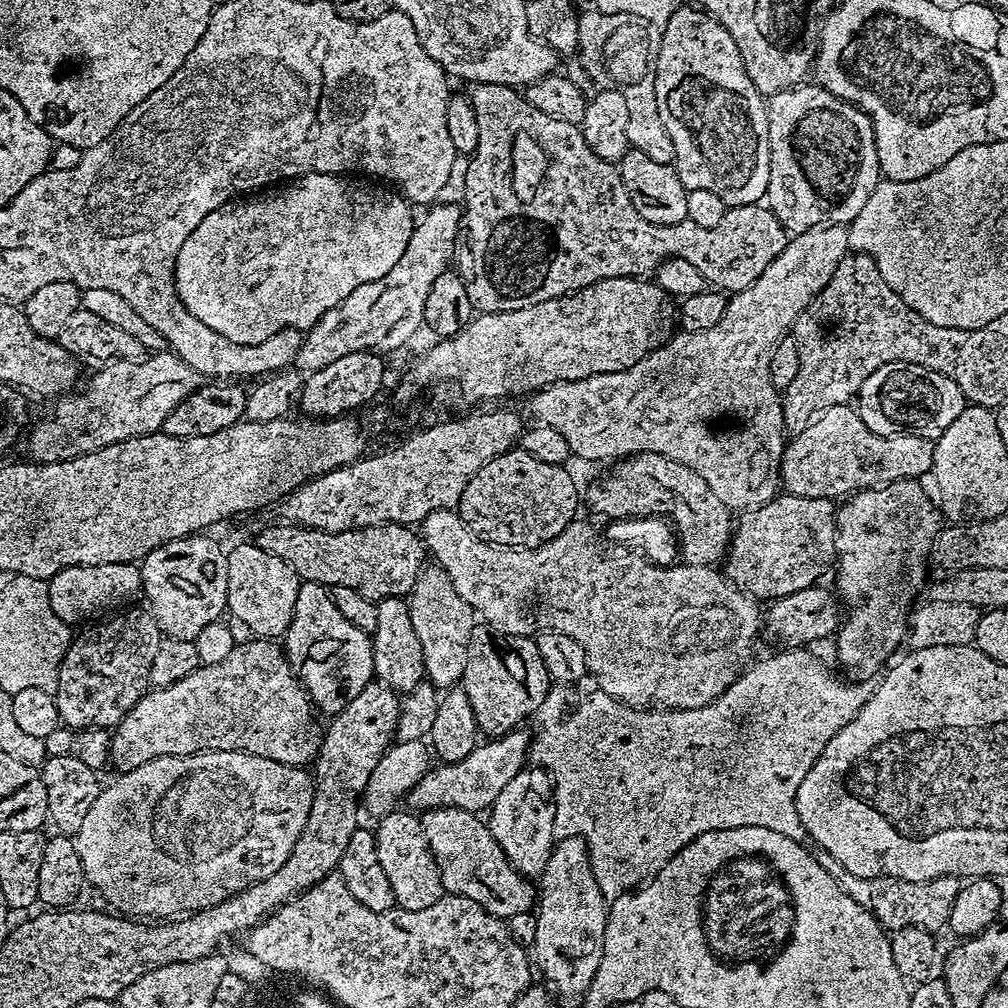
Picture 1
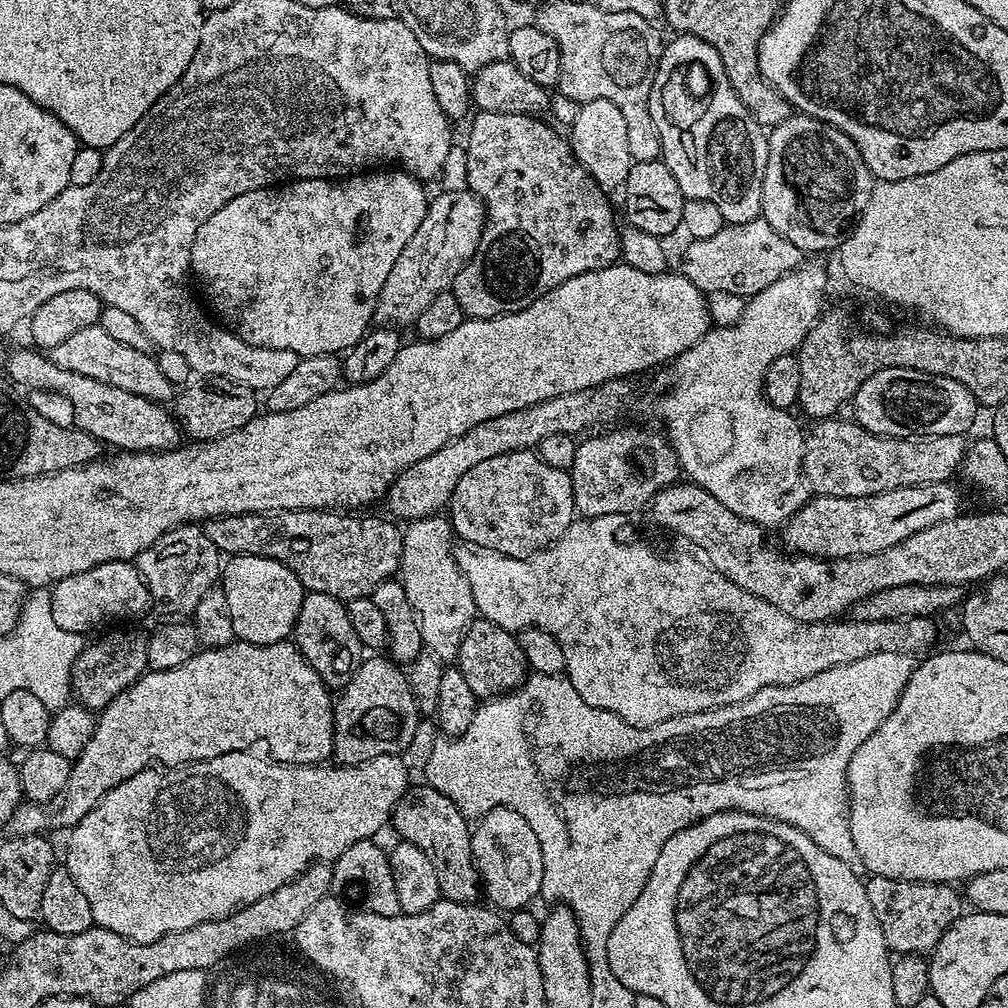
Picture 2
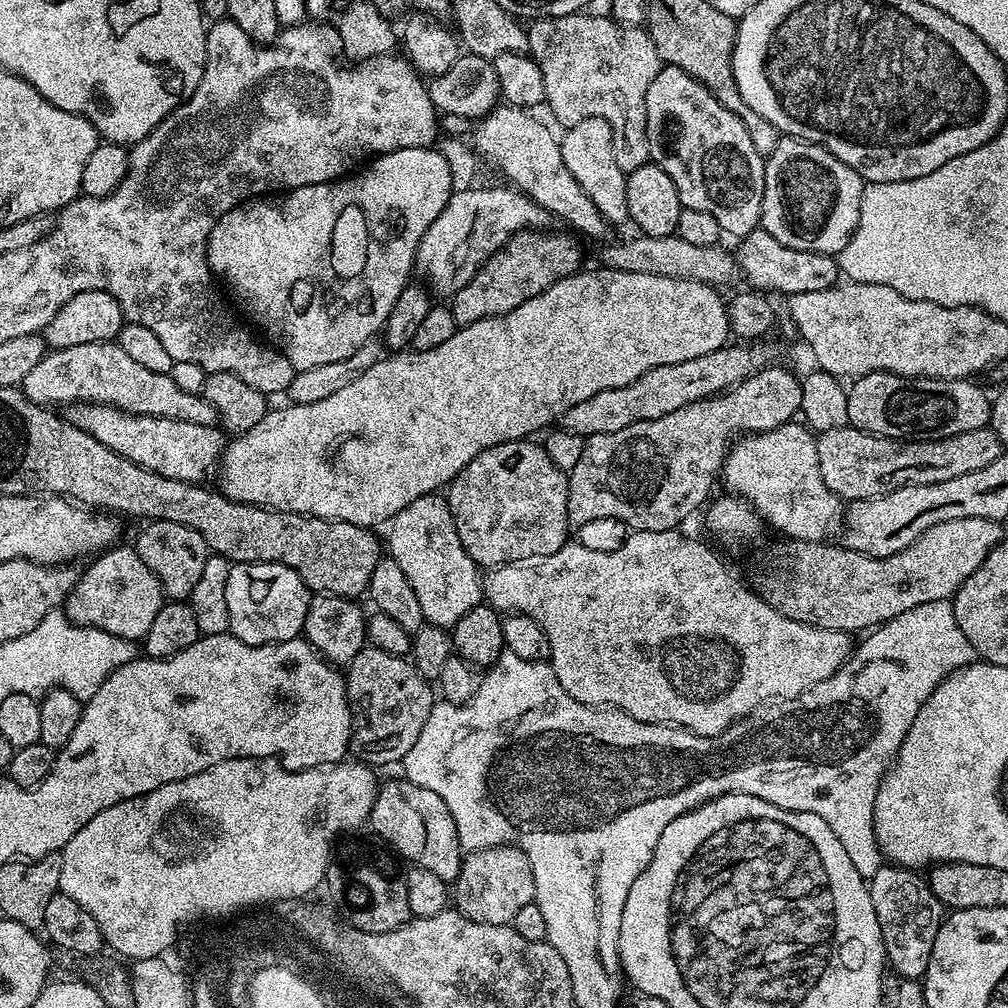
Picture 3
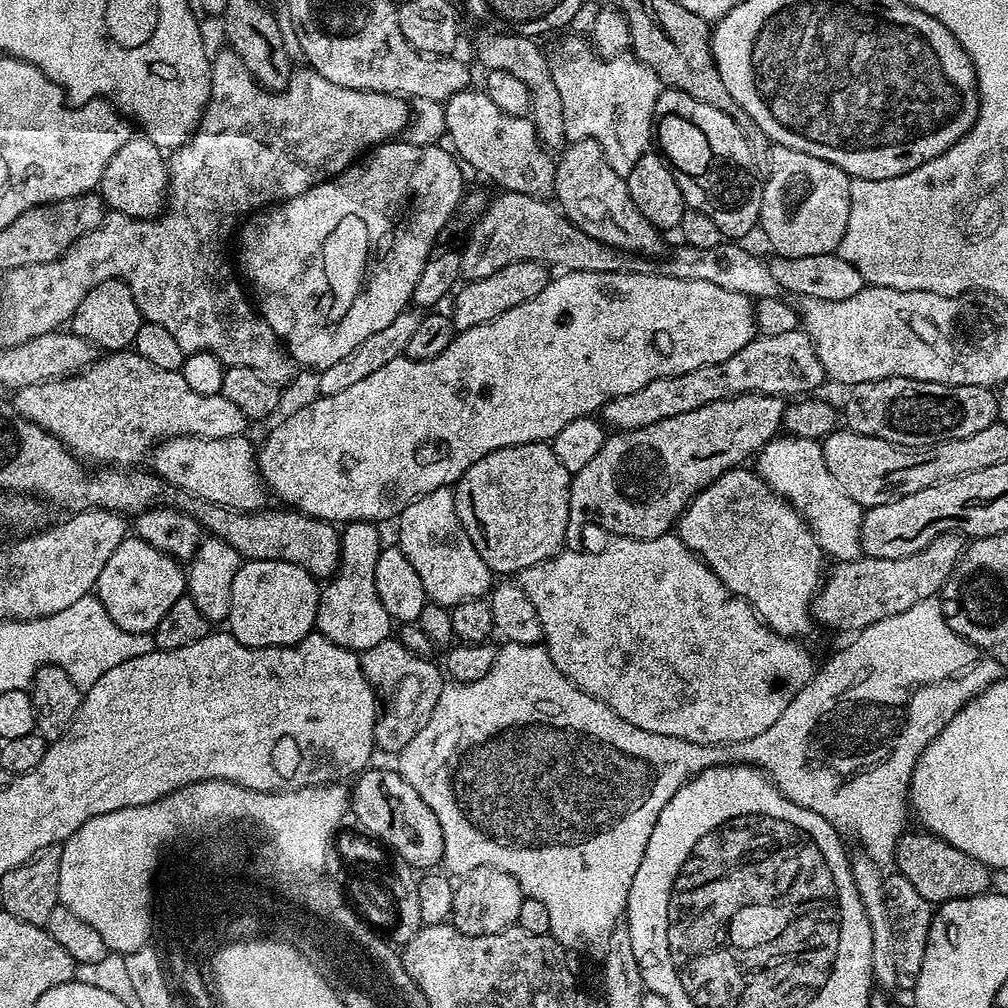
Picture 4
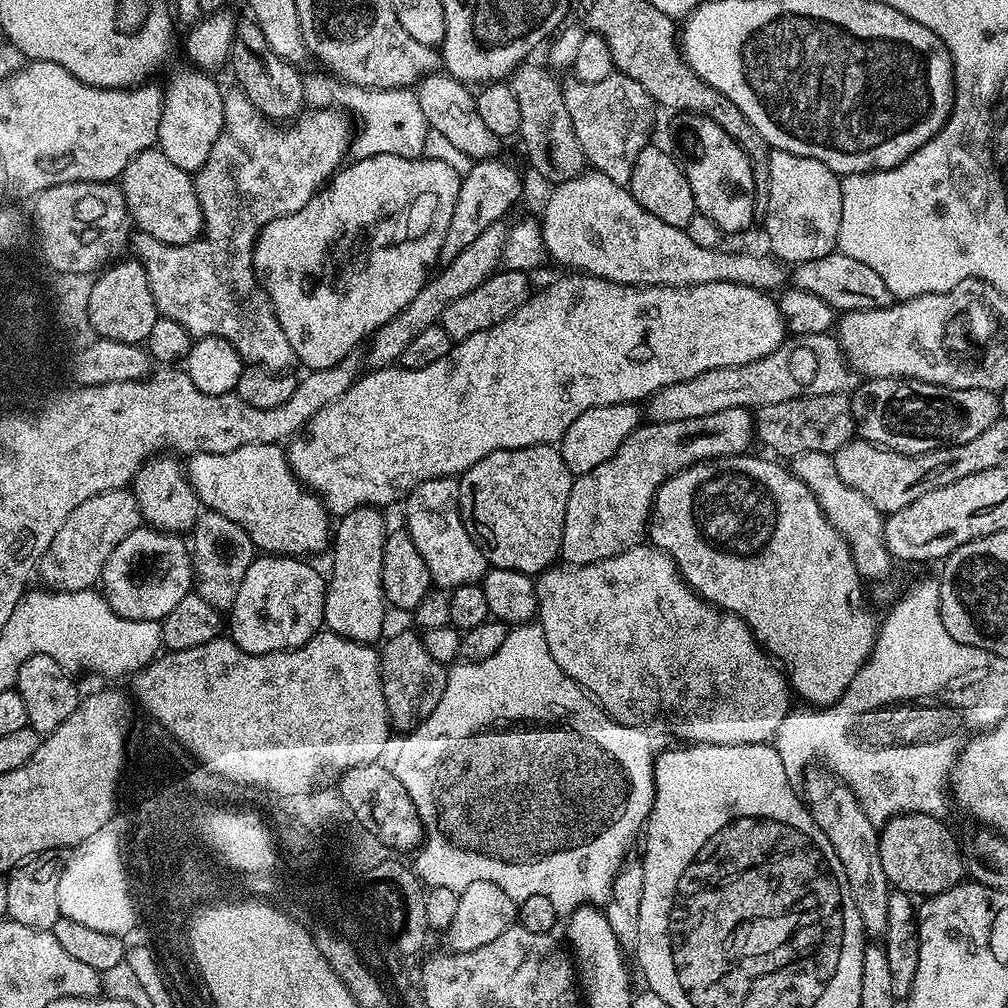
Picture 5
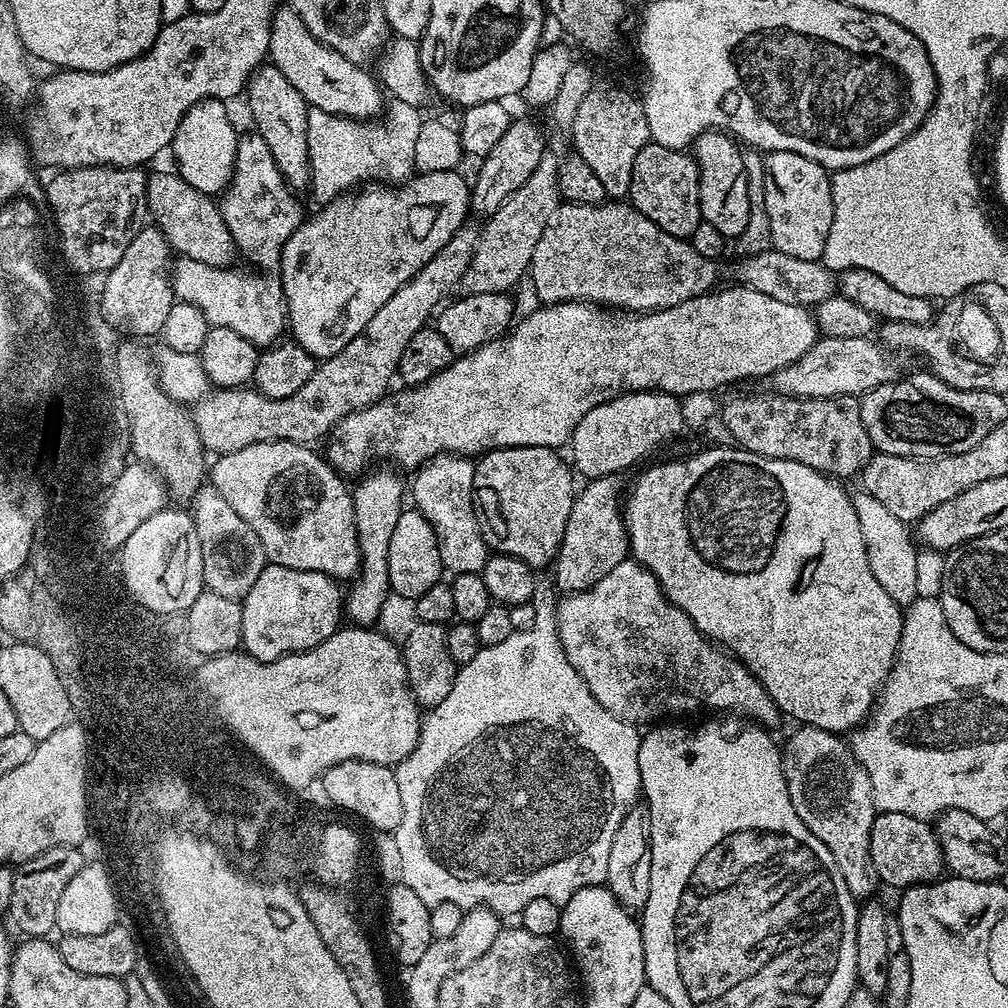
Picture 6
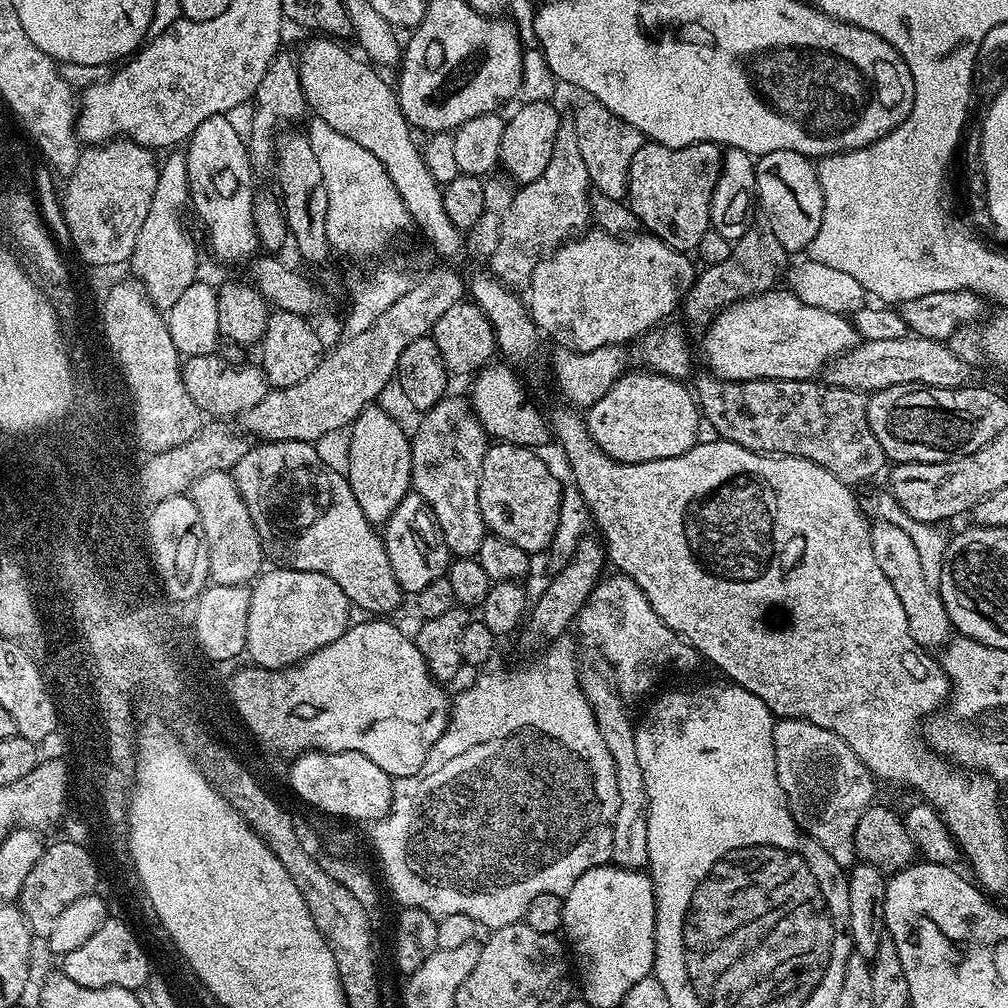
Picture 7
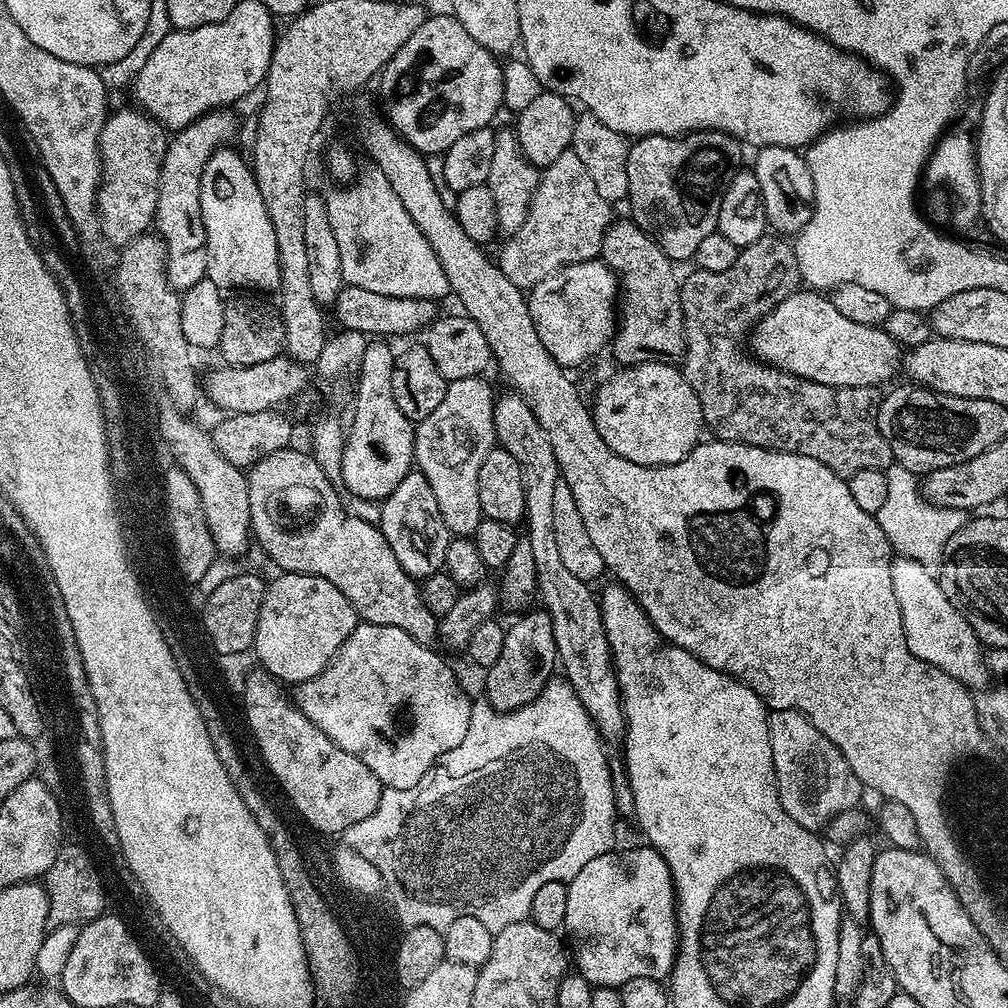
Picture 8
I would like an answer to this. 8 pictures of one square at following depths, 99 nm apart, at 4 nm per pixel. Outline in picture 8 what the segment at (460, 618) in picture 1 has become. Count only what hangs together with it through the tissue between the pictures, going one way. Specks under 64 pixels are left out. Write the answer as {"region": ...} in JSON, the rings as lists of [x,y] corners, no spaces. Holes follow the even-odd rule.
{"region":[[[484,376],[451,381],[442,403],[434,409],[434,414],[430,414],[415,425],[415,467],[424,475],[426,482],[430,482],[430,490],[434,490],[434,498],[438,498],[438,510],[442,514],[442,522],[446,522],[453,537],[475,537],[482,519],[478,502],[478,470],[482,470],[482,458],[486,458],[486,454],[490,454],[490,450],[497,443],[496,427],[492,421],[496,400],[494,395],[492,396],[491,386],[486,381]]]}

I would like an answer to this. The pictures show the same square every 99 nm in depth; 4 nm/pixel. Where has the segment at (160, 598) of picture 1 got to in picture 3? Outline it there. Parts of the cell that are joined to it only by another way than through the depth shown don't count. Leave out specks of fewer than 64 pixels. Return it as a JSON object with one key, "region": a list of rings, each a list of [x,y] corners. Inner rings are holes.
{"region":[[[149,520],[144,529],[136,536],[134,547],[142,562],[150,566],[150,570],[158,578],[164,588],[164,595],[169,601],[184,602],[191,597],[198,578],[202,578],[202,570],[209,558],[206,538],[198,534],[198,530],[190,530],[182,522],[166,522],[165,520]]]}

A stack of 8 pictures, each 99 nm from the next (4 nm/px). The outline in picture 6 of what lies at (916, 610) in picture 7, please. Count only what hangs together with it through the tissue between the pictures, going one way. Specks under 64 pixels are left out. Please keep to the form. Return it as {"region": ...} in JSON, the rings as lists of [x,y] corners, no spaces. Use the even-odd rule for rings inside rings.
{"region":[[[863,490],[857,492],[858,494],[852,496],[852,505],[858,514],[858,526],[862,526],[862,538],[866,542],[866,558],[870,560],[870,570],[874,570],[874,578],[878,578],[882,590],[889,592],[896,604],[911,605],[917,597],[918,548],[910,535],[909,525],[903,520],[894,518],[894,514],[890,514],[890,510],[886,510],[886,506],[882,506],[882,502],[875,500],[870,493]]]}

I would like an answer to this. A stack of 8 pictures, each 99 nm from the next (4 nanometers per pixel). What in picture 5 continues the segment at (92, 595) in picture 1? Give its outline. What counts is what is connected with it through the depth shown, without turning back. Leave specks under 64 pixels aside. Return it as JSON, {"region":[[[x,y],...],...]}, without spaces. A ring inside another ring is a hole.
{"region":[[[151,526],[134,529],[114,546],[114,554],[106,558],[103,584],[104,599],[122,618],[163,620],[194,588],[192,554],[185,537],[175,532],[160,532]]]}

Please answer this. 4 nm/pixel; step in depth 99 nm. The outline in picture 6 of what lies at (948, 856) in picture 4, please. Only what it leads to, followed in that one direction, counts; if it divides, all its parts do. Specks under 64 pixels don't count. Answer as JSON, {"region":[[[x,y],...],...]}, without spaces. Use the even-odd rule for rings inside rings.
{"region":[[[881,812],[877,815],[870,830],[870,858],[874,862],[877,881],[897,890],[913,888],[915,884],[933,883],[946,872],[935,827],[929,821],[919,820],[910,814]]]}

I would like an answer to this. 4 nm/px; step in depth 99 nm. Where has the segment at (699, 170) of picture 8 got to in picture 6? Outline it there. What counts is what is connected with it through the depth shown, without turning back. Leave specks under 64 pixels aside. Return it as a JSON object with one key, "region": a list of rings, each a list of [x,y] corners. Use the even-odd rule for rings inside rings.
{"region":[[[650,142],[645,148],[638,150],[638,158],[634,158],[634,170],[627,199],[632,207],[638,209],[646,218],[650,218],[650,222],[666,230],[666,234],[691,238],[694,230],[702,222],[700,171],[696,165],[695,155],[678,148],[667,148]]]}

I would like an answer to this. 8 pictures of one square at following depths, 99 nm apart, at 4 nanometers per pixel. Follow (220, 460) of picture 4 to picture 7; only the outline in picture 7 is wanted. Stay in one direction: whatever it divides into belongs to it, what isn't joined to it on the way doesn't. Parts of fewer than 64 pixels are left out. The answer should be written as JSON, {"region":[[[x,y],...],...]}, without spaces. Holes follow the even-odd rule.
{"region":[[[270,440],[249,447],[248,452],[231,469],[230,475],[236,479],[242,502],[254,518],[258,538],[264,547],[264,555],[281,568],[293,568],[299,572],[321,572],[326,578],[334,578],[342,586],[349,605],[358,607],[364,614],[392,614],[400,604],[402,593],[390,570],[390,558],[386,554],[384,537],[362,514],[354,490],[350,490],[348,477],[343,471],[335,472],[316,453],[315,443],[294,442],[293,440]]]}

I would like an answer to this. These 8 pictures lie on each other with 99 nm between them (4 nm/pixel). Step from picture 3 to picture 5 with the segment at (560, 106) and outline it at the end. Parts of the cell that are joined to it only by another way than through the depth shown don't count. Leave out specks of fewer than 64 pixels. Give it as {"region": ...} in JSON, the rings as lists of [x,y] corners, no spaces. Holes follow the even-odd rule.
{"region":[[[613,74],[593,84],[583,84],[578,79],[571,83],[563,85],[566,110],[570,110],[570,122],[574,122],[574,134],[578,134],[585,161],[595,171],[606,174],[610,182],[627,186],[638,154],[649,147],[658,105],[629,76]]]}

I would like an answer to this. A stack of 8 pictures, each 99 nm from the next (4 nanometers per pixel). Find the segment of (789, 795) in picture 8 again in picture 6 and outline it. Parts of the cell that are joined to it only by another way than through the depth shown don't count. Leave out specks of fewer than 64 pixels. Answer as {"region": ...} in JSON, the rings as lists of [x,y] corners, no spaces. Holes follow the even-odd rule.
{"region":[[[800,726],[797,732],[785,743],[782,748],[784,762],[784,777],[790,790],[790,802],[794,802],[794,810],[802,822],[806,822],[806,830],[834,854],[834,862],[838,862],[838,870],[842,870],[842,878],[846,878],[846,886],[850,894],[857,898],[863,898],[878,888],[874,862],[870,858],[870,830],[872,823],[877,818],[876,804],[872,801],[872,783],[868,777],[868,771],[856,760],[851,747],[844,744],[839,735],[827,732],[821,728]]]}

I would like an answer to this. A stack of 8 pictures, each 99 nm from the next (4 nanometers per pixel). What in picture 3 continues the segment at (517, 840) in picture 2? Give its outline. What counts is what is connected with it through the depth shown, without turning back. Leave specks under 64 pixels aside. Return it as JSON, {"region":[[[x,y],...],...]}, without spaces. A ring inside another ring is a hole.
{"region":[[[500,844],[496,848],[479,848],[461,859],[460,872],[454,881],[454,908],[466,918],[487,924],[511,924],[514,914],[518,914],[518,909],[533,903],[535,899],[534,870],[530,866],[528,855],[520,848],[511,844]]]}

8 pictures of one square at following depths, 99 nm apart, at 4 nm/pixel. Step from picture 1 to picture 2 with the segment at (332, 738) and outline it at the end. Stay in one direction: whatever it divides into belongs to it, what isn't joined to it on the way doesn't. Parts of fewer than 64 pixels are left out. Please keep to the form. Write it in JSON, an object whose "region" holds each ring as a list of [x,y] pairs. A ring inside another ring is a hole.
{"region":[[[372,654],[369,658],[361,659],[358,670],[352,680],[344,688],[339,689],[334,700],[334,742],[332,756],[340,766],[364,764],[379,756],[394,756],[403,753],[403,748],[412,744],[416,736],[416,727],[422,721],[419,707],[416,705],[414,694],[411,693],[410,682],[405,671],[392,659],[384,654]]]}

